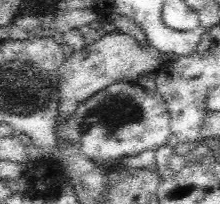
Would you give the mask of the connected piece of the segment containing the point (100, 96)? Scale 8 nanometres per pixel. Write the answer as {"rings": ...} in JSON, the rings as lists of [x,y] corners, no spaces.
{"rings":[[[116,81],[83,101],[59,128],[61,139],[77,143],[80,152],[94,162],[136,156],[147,150],[156,153],[171,134],[171,114],[162,99],[144,90],[137,81]]]}

